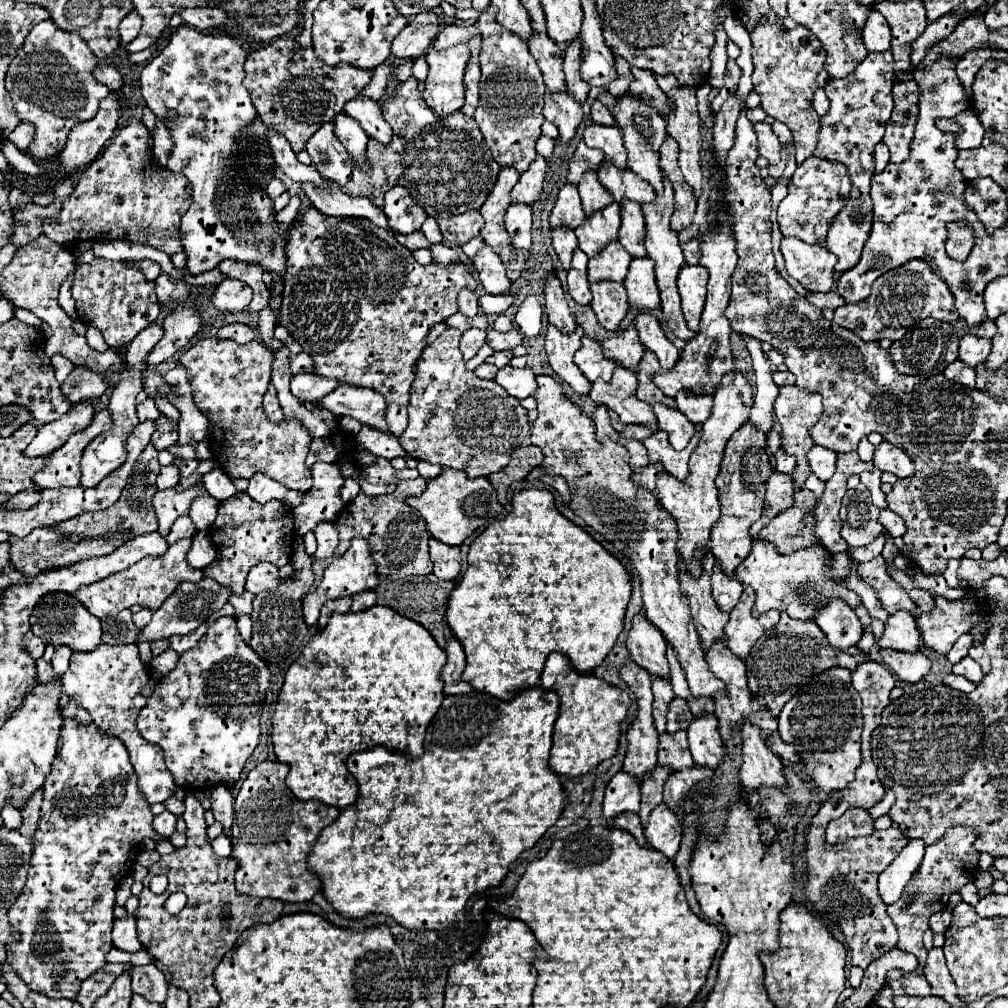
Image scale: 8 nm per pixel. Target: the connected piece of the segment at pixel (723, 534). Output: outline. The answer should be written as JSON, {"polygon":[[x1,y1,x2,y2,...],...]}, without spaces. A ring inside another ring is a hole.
{"polygon":[[746,421,726,443,722,469,716,479,716,487,720,491,720,519,714,523,710,533,710,551,716,561,722,565,726,575,734,575,734,569,742,563,744,555,748,555,752,547,752,537,748,533,752,521,760,519,764,507,766,479,772,473,768,455,766,455,766,435,756,429,754,423]]}

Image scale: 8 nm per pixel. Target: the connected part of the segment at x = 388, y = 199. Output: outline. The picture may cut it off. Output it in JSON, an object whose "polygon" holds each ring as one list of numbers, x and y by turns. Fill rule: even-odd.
{"polygon":[[392,187,392,191,384,195,382,211,388,217,390,229,402,235,418,231,428,217,426,211,412,201,412,197,404,187]]}

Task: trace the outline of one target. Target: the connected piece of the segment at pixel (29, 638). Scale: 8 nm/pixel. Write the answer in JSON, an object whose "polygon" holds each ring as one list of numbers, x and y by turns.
{"polygon":[[28,631,28,635,24,635,24,647,36,655,36,659,40,659,44,655,44,649,46,649,46,643,36,637,32,631]]}

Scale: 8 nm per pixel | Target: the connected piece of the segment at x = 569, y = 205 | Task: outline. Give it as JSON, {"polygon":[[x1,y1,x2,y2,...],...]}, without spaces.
{"polygon":[[566,183,560,191,558,191,558,199,556,205,550,213,550,227,560,227,560,225,568,225,570,229,576,229,580,223,584,223,586,213,582,211,580,205,580,197,578,197,578,187,572,183]]}

